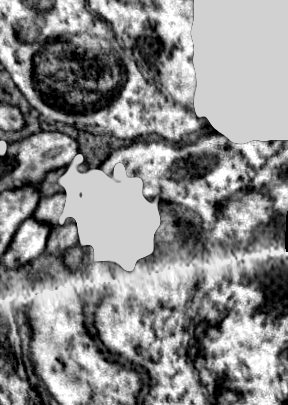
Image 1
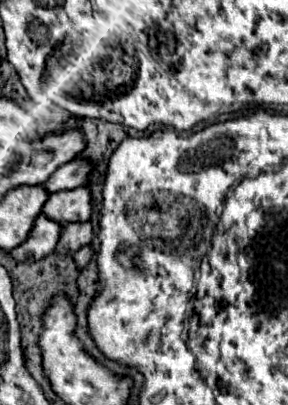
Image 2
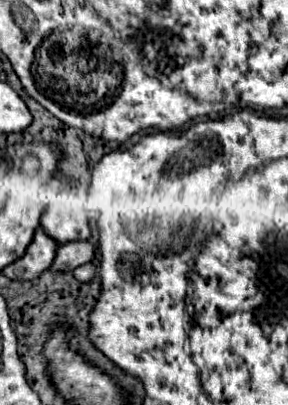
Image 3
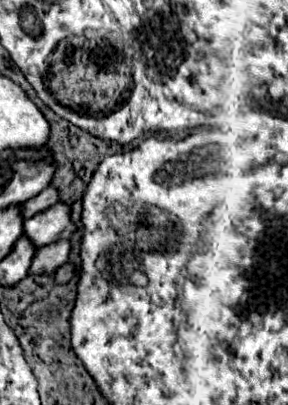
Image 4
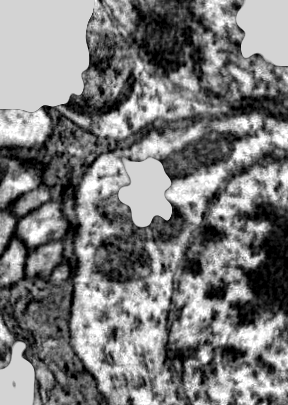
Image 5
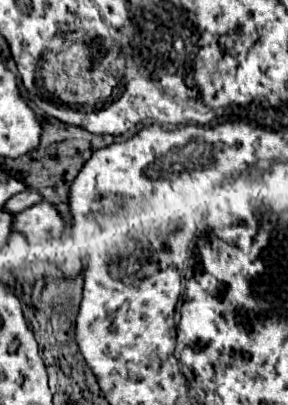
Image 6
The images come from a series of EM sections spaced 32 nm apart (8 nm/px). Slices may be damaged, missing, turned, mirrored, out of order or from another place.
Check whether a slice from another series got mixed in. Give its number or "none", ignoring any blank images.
none

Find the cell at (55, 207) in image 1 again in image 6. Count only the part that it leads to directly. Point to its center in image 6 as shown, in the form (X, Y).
(41, 221)

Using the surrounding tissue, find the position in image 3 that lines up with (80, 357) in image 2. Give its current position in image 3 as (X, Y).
(83, 361)

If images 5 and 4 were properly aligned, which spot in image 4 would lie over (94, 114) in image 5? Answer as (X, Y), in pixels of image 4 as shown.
(96, 115)

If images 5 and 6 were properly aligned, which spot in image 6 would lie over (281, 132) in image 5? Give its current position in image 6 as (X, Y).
(267, 143)

